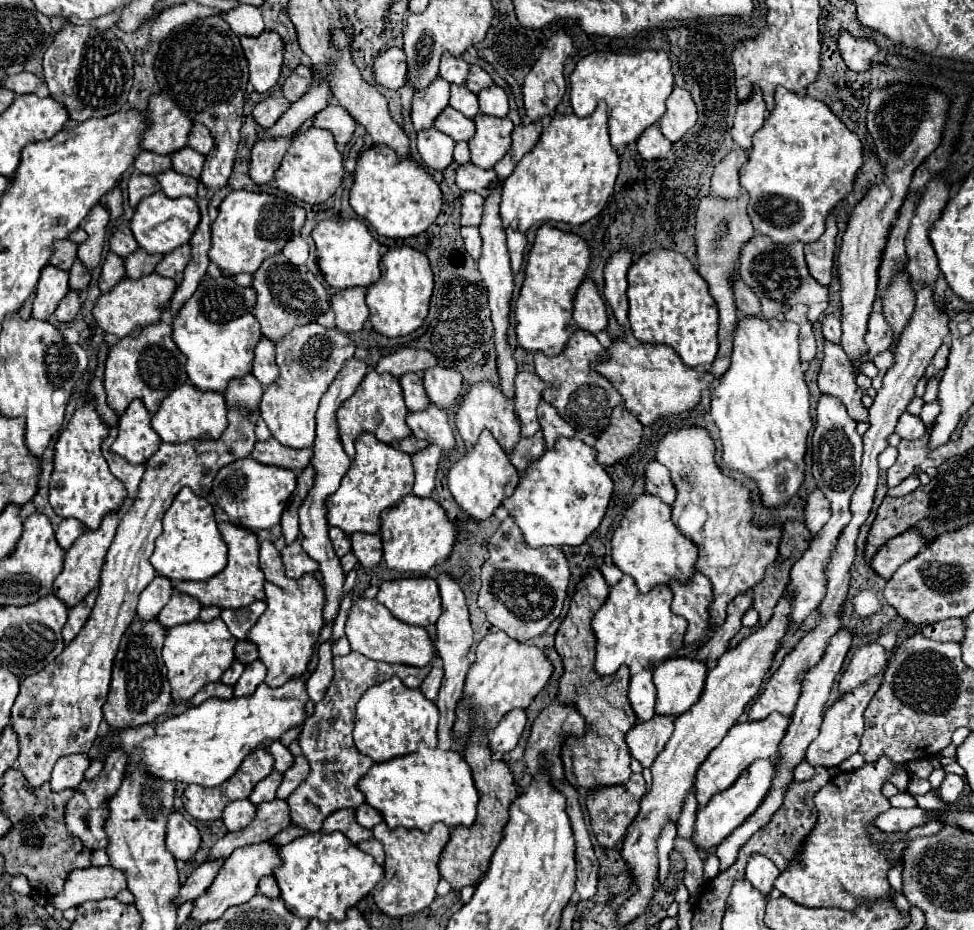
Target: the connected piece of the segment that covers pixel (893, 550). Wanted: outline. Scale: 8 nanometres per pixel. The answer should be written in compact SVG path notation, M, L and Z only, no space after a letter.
M905 532L905 536L895 536L893 540L889 540L887 544L883 544L879 548L879 552L873 556L871 566L873 572L885 580L889 580L889 576L907 560L911 560L913 556L917 556L917 552L925 546L925 542L921 542L919 536L913 536L913 532Z

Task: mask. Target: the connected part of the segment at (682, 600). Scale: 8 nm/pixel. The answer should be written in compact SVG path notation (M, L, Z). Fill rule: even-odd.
M693 572L693 578L687 582L671 580L669 582L673 590L673 604L671 610L687 620L687 632L685 632L685 646L693 646L699 638L709 638L709 604L713 600L709 578L701 572Z

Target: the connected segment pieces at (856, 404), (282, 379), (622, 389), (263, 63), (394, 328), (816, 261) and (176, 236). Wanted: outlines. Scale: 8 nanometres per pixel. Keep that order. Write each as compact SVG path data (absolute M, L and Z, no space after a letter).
M825 340L825 356L817 376L817 384L823 394L839 396L841 402L847 406L849 416L855 422L863 422L863 420L867 422L867 410L861 404L863 392L855 384L853 368L849 360L845 360L845 352L839 344Z
M315 322L295 326L275 342L279 376L261 398L259 412L273 438L289 448L311 448L315 440L315 412L321 396L341 370L343 362L355 354L355 342L337 328L323 328Z
M615 338L607 348L607 360L601 360L591 366L595 372L605 376L615 390L623 396L625 406L637 416L643 426L649 426L661 416L679 414L695 408L701 400L701 390L707 390L717 380L709 372L689 368L681 358L663 344L637 344L629 346L625 340Z
M261 32L259 36L241 36L241 46L249 62L249 82L257 92L275 86L283 64L283 40L277 32Z
M409 246L389 248L379 262L381 278L367 288L369 320L373 328L383 336L405 336L417 330L429 310L429 300L433 294L433 272L429 260L423 252Z
M833 214L827 216L825 226L827 228L819 240L805 244L805 260L809 266L809 274L819 284L829 286L833 272L833 258L835 258L835 238L837 238L837 224Z
M155 192L153 196L147 196L137 204L129 228L143 250L147 250L149 254L165 254L171 252L173 248L179 248L181 244L187 244L197 224L199 224L199 212L195 200L191 198L173 200L167 198L163 192Z

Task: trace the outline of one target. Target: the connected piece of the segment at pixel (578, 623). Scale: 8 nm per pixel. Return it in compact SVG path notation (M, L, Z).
M591 568L581 582L575 588L575 594L571 598L569 604L569 612L565 616L565 620L561 622L557 634L555 634L555 650L563 660L565 672L559 680L559 692L557 692L557 700L561 704L571 704L577 708L577 712L585 718L585 734L581 738L577 736L567 736L563 740L561 746L561 760L565 766L565 776L567 780L577 788L577 786L585 786L587 790L597 788L597 786L613 786L613 784L623 784L625 780L631 778L631 754L629 748L625 744L625 734L627 730L637 722L637 716L633 716L633 710L629 708L629 700L627 700L627 690L629 690L629 668L619 668L613 676L597 676L595 672L595 640L593 640L593 632L591 632L591 618L595 614L595 610L601 606L601 602L607 600L609 594L609 586L603 580L601 572L597 568Z

